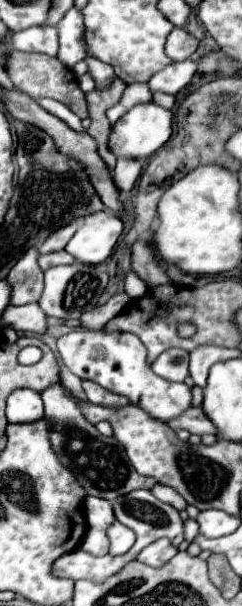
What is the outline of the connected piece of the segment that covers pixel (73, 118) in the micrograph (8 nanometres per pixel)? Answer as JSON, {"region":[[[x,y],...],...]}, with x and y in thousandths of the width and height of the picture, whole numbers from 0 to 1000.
{"region":[[[198,162],[169,163],[165,167],[157,167],[157,172],[169,177],[182,177],[182,180],[207,188],[248,195],[310,216],[322,216],[326,219],[355,218],[355,215],[339,210],[335,196],[314,188],[306,188],[281,177],[273,177],[273,173]]]}

